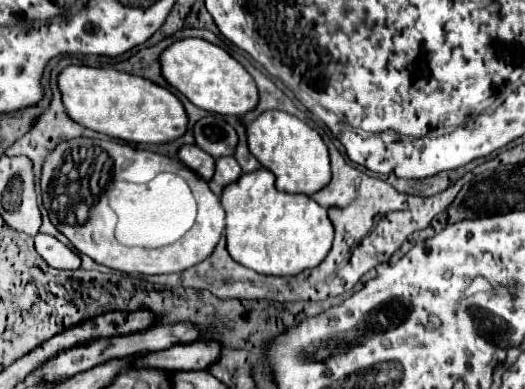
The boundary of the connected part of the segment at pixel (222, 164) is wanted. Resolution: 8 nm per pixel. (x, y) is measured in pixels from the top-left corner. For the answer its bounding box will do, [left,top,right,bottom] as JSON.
[209,156,241,196]

